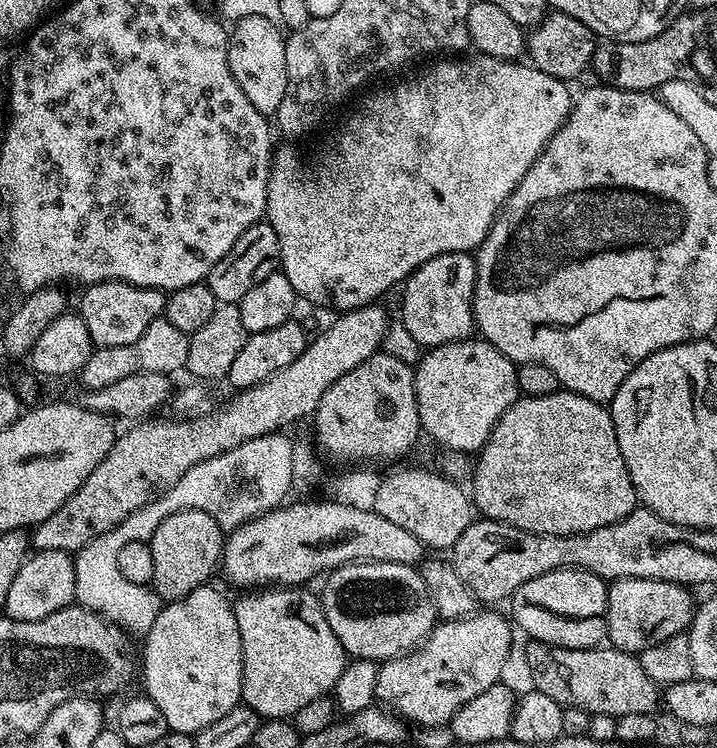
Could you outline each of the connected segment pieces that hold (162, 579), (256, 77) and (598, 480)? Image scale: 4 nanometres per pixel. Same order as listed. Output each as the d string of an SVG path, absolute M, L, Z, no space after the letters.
M182 510L178 514L170 514L170 518L166 518L166 522L158 526L158 530L154 530L151 540L148 541L150 554L154 554L154 578L151 587L155 588L161 601L181 600L186 598L186 594L205 587L211 581L208 579L215 572L217 575L221 567L225 539L225 529L220 528L218 522L214 522L214 518L210 518L210 514L202 510Z
M247 16L235 21L228 38L230 70L238 86L242 86L242 94L246 94L246 98L254 102L256 109L265 114L275 114L286 98L285 39L280 24L257 16Z
M561 390L554 394L546 394L542 398L533 396L520 396L498 418L490 438L480 449L474 460L474 471L470 477L470 495L475 511L481 517L496 520L499 524L509 524L518 530L526 530L534 534L546 534L547 536L573 536L590 530L598 530L602 526L610 526L622 518L626 518L638 506L636 488L628 473L626 462L622 458L622 450L618 450L618 434L614 430L611 411L603 403L591 400L585 396L579 396L577 392Z

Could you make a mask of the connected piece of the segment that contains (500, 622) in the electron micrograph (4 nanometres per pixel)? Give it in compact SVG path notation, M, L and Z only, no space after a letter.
M477 610L461 620L437 623L423 644L379 665L376 700L409 725L421 724L424 728L447 725L470 698L501 683L500 675L508 664L514 633L509 617L504 616Z

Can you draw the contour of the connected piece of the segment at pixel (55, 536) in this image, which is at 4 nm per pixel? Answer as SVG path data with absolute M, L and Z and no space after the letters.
M373 302L362 306L361 308L349 308L340 316L321 336L313 335L308 341L308 347L290 364L283 368L258 386L253 388L241 388L235 393L233 400L228 400L224 405L217 407L215 410L208 412L205 416L190 416L187 418L171 418L172 420L156 420L157 418L148 418L143 422L136 422L131 425L129 432L121 431L117 435L116 440L112 443L110 454L106 454L106 458L102 458L102 462L98 462L98 466L94 466L94 474L90 474L90 478L86 478L86 482L82 482L82 486L78 486L78 490L74 490L74 494L70 494L70 498L66 498L66 502L62 502L62 506L58 510L54 510L54 514L50 514L50 518L43 520L41 524L35 525L30 532L30 544L37 552L45 552L46 550L62 550L69 554L75 554L83 550L90 542L94 542L94 538L98 538L98 534L106 534L106 530L114 530L114 526L118 526L130 514L134 514L134 510L138 510L142 506L149 504L151 500L155 500L161 492L166 491L170 486L174 486L174 482L178 482L178 478L182 478L182 474L186 474L186 470L190 470L190 466L194 466L198 462L202 462L206 458L214 458L218 454L222 454L226 450L234 450L234 446L242 446L242 442L253 440L259 436L269 436L271 432L280 432L284 430L287 424L292 424L295 420L300 420L303 416L311 417L315 413L316 408L320 405L322 394L326 394L326 390L330 390L330 386L334 386L334 382L338 382L338 378L342 378L342 374L350 374L350 370L354 370L354 366L362 366L362 362L366 362L376 352L381 351L384 336L388 332L390 318L388 312L384 308L379 308L379 303Z

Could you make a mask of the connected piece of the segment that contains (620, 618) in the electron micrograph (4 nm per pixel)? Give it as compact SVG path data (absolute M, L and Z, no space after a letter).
M626 578L608 584L607 643L623 652L639 654L666 638L687 633L692 625L694 603L687 587L665 580Z

